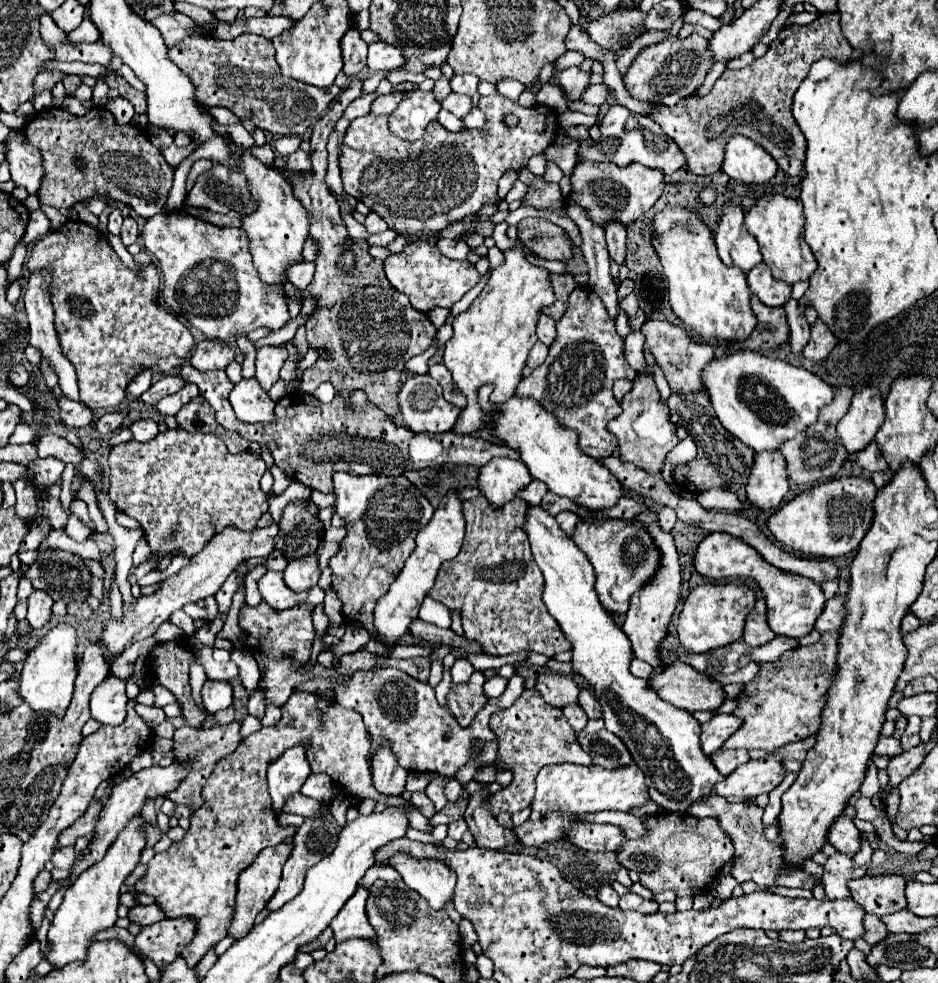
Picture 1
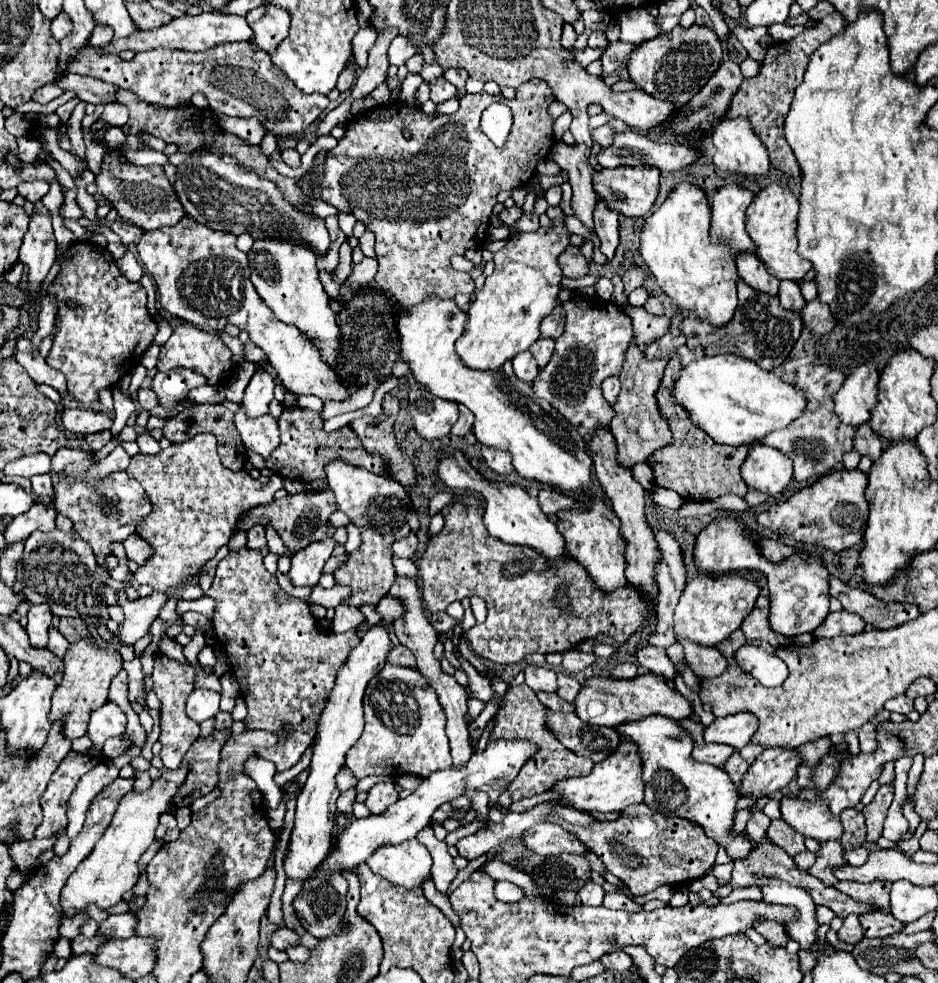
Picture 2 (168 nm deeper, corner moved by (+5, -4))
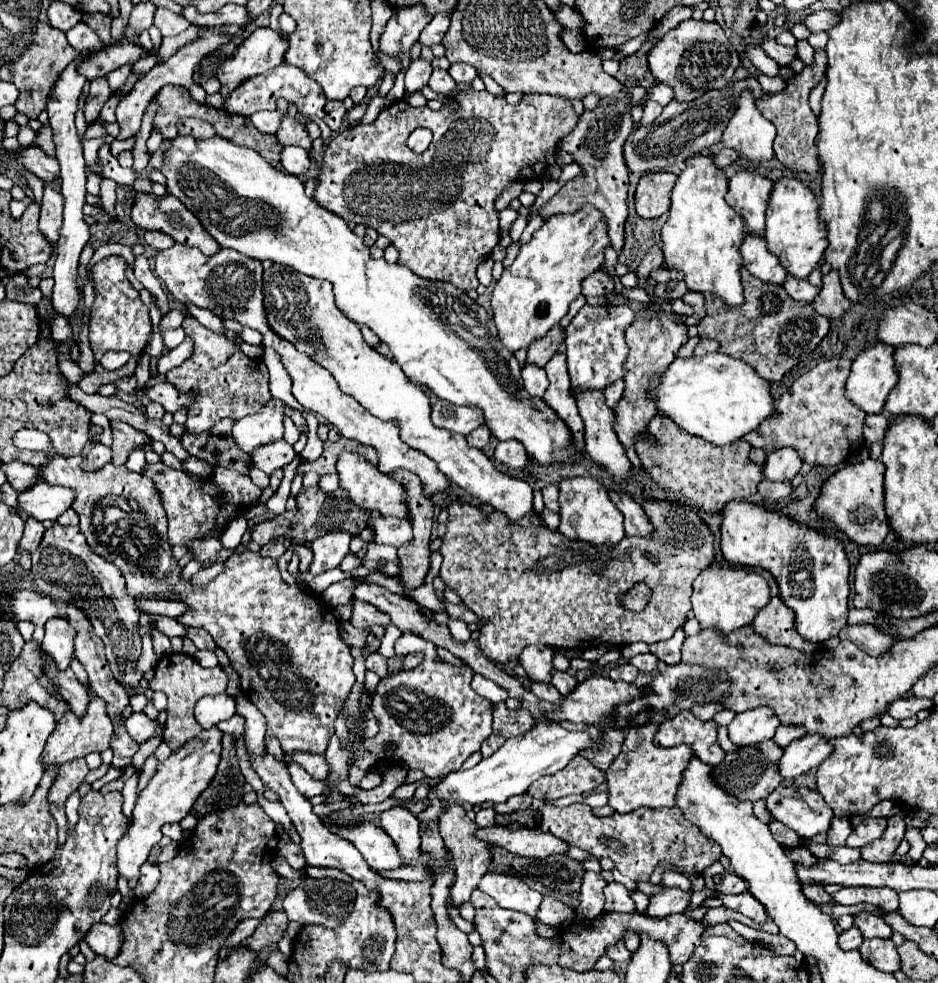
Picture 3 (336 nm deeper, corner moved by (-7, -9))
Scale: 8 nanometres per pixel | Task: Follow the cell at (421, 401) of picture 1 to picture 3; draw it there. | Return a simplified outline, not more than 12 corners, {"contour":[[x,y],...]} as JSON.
{"contour":[[432,405],[432,423],[468,435],[484,423],[476,407]]}

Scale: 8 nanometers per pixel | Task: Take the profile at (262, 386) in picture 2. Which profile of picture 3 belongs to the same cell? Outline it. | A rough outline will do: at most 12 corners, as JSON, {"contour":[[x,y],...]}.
{"contour":[[268,401],[258,415],[236,421],[232,437],[246,453],[282,439],[284,409]]}

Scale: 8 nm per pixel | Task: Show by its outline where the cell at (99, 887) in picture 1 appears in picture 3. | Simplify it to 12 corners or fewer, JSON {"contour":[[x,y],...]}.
{"contour":[[202,731],[158,765],[118,843],[138,879],[162,825],[182,821],[216,775],[222,733]]}

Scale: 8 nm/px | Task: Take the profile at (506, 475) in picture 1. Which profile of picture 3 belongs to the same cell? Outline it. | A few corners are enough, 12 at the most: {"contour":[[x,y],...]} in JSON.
{"contour":[[514,439],[498,443],[496,461],[522,469],[528,459]]}

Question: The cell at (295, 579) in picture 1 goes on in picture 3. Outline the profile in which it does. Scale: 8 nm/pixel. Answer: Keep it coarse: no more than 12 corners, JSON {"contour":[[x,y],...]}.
{"contour":[[326,533],[312,541],[312,577],[340,565],[350,535]]}

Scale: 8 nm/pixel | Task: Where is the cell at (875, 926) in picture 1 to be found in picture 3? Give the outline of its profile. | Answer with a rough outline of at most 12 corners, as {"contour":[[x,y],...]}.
{"contour":[[856,927],[840,933],[840,947],[858,949],[864,941]]}

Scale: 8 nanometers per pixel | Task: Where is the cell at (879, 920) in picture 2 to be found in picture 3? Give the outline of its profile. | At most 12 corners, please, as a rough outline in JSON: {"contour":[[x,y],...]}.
{"contour":[[862,913],[854,925],[866,939],[890,939],[892,929],[878,915]]}

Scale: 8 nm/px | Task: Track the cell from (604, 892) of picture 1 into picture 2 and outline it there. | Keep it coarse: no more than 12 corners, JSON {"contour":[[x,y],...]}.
{"contour":[[588,882],[578,890],[576,906],[600,906],[604,888]]}

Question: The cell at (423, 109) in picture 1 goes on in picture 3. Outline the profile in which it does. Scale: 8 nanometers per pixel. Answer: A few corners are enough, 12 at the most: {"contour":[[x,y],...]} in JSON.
{"contour":[[424,59],[410,63],[406,91],[420,91],[428,85],[432,67]]}

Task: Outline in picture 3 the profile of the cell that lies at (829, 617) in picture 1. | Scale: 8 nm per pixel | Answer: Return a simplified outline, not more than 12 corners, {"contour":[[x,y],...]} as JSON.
{"contour":[[844,625],[840,639],[878,657],[894,637],[874,625]]}

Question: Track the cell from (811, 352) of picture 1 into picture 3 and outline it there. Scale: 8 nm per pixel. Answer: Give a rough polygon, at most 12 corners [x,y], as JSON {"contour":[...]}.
{"contour":[[838,273],[824,275],[814,297],[816,313],[840,319],[850,311]]}

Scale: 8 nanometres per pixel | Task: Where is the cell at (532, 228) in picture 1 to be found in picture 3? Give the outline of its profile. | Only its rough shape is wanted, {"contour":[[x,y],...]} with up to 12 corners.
{"contour":[[602,269],[582,281],[582,295],[600,297],[614,289]]}

